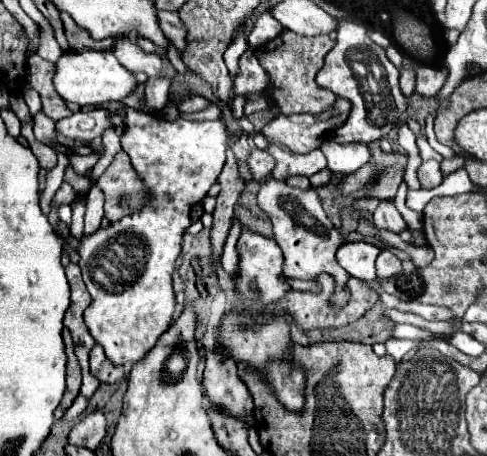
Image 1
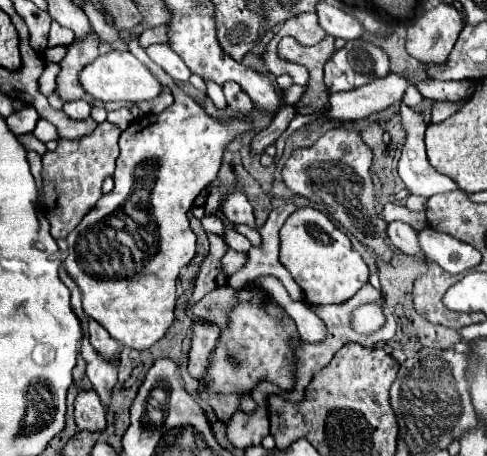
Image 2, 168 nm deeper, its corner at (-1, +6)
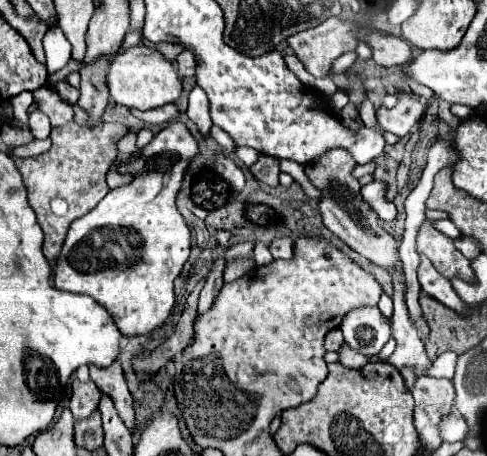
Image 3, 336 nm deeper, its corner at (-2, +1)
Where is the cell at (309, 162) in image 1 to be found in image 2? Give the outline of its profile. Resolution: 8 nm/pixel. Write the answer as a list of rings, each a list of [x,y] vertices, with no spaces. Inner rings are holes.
[[[330,129],[312,147],[292,151],[290,159],[282,167],[282,179],[288,189],[296,195],[310,199],[316,205],[330,209],[330,215],[340,221],[360,243],[376,251],[384,261],[392,257],[390,245],[386,243],[386,223],[378,217],[374,187],[370,177],[372,151],[362,143],[356,131]]]

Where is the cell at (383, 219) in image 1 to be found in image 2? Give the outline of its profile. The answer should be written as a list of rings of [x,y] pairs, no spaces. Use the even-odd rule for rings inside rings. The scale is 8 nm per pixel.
[[[392,221],[388,223],[388,229],[386,229],[386,239],[398,247],[400,251],[408,253],[408,255],[418,255],[418,257],[426,257],[420,247],[418,247],[418,239],[416,239],[416,231],[404,223],[404,221]]]

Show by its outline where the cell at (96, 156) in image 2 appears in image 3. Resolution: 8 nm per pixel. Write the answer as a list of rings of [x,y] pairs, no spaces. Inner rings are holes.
[[[103,122],[95,128],[85,126],[53,126],[51,130],[51,148],[45,154],[29,156],[29,158],[17,158],[11,150],[7,150],[9,158],[15,162],[15,166],[21,172],[23,184],[27,188],[27,200],[33,208],[37,222],[43,230],[43,254],[49,262],[53,262],[55,254],[59,254],[63,240],[67,236],[67,230],[75,218],[81,218],[83,214],[91,212],[99,200],[107,196],[111,190],[105,182],[107,170],[111,162],[117,156],[115,142],[125,136],[129,128],[121,122]],[[61,198],[67,204],[65,214],[55,214],[51,210],[51,202]]]

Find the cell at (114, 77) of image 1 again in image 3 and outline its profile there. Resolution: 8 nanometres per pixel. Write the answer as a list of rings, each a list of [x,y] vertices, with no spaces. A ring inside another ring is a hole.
[[[143,44],[133,46],[131,50],[125,50],[111,62],[107,84],[109,84],[111,100],[115,104],[137,108],[137,110],[151,110],[151,108],[159,108],[169,102],[175,102],[183,90],[181,76],[173,66],[173,62],[167,60],[163,54],[159,54],[159,50]]]

